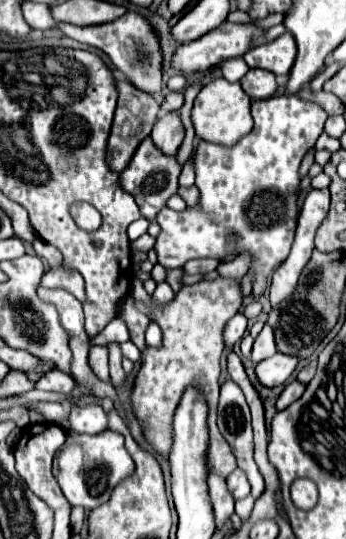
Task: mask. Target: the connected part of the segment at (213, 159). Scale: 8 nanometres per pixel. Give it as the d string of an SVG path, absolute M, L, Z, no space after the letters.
M275 95L275 97L269 97L269 99L257 99L251 103L251 115L253 115L253 131L249 135L245 135L235 147L223 147L223 145L213 145L213 143L207 143L207 141L201 141L197 145L197 151L195 151L195 171L197 171L197 179L195 179L195 185L199 187L199 201L195 207L191 207L189 211L171 211L167 206L161 209L157 213L157 223L161 227L161 233L157 235L155 239L155 245L153 245L153 251L157 253L157 261L165 267L165 269L175 269L175 267L183 267L189 259L199 259L199 257L211 257L211 259L217 259L217 261L229 261L229 259L235 259L239 255L245 255L249 253L251 255L251 265L249 265L249 273L253 275L253 297L261 297L265 293L265 287L267 287L267 277L271 275L273 269L277 269L289 255L291 251L291 243L293 243L293 237L295 237L295 227L297 227L297 197L299 197L299 165L301 165L301 159L303 155L315 145L317 137L321 135L323 131L323 125L325 125L325 119L327 119L327 113L315 105L315 103L307 103L307 101L301 101L299 97L295 95Z

